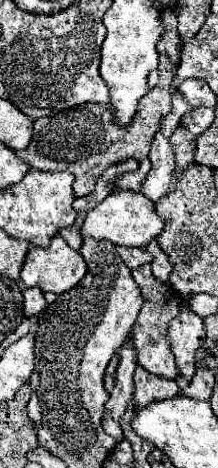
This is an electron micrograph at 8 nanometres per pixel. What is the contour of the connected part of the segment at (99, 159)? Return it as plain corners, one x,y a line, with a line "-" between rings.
160,55
160,81
154,89
142,97
140,107
128,127
118,127
110,115
108,105
98,103
86,103
74,109
60,111
50,117
40,117
34,121
34,135
26,149
18,151
16,155
24,161
28,161
34,169
40,171
68,171
76,177
74,181
74,193
76,197
90,195
94,191
94,185
110,165
116,165
128,157
132,159
146,159
150,151
152,137
160,131
164,115
172,111
170,103
170,85
176,77
178,65
170,61
170,57

